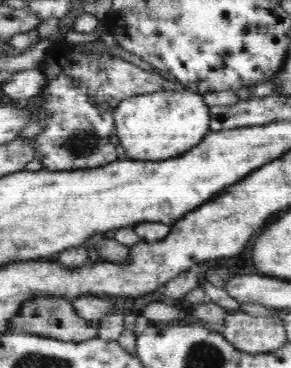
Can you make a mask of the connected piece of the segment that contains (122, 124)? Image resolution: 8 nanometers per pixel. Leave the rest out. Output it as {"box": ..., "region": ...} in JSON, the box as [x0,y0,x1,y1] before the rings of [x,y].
{"box":[113,89,211,161],"region":[[[181,89],[159,91],[124,99],[113,110],[117,139],[127,158],[145,161],[161,161],[177,157],[196,146],[209,132],[211,111],[202,95]]]}

